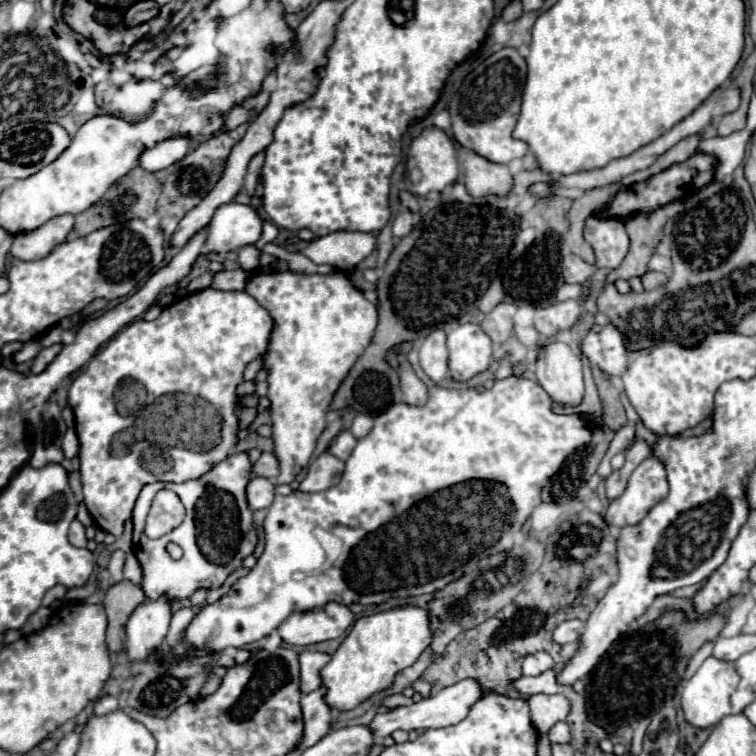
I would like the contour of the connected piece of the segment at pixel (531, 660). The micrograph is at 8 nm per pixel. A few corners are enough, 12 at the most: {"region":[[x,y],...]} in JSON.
{"region":[[547,652],[525,656],[523,674],[537,676],[553,668]]}

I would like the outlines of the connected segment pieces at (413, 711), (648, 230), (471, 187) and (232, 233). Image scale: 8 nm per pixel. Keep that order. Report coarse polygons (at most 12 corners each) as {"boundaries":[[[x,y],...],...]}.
{"boundaries":[[[459,680],[437,696],[377,714],[377,738],[393,730],[453,726],[469,714],[483,688]],[[673,202],[625,224],[629,256],[607,282],[641,278],[663,240],[667,220],[683,212]],[[467,152],[461,178],[473,198],[509,196],[513,174],[505,164]],[[237,202],[215,210],[207,252],[225,254],[261,238],[261,218]]]}

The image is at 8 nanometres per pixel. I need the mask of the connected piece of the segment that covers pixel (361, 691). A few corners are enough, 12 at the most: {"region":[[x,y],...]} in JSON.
{"region":[[429,614],[359,618],[321,670],[337,712],[389,688],[429,644]]}

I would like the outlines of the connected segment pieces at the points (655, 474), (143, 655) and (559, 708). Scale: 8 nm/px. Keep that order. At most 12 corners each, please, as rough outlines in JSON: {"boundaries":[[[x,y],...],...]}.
{"boundaries":[[[647,458],[605,520],[637,524],[665,498],[665,468]],[[167,598],[143,602],[125,626],[131,662],[163,646],[171,622]],[[535,694],[527,702],[541,734],[569,714],[563,694]]]}

